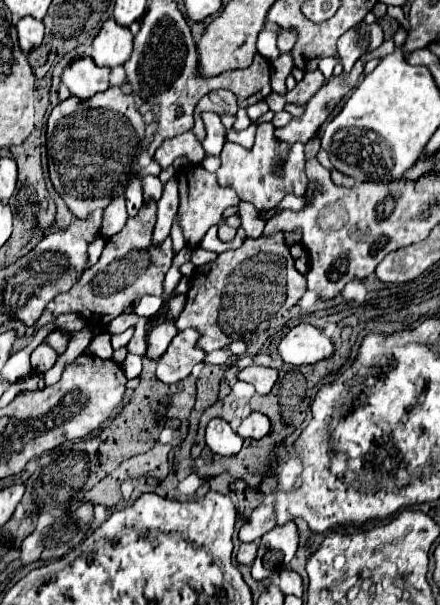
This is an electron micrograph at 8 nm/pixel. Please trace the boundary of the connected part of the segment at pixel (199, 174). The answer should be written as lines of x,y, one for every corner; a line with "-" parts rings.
191,163
191,165
181,167
181,169
187,169
187,171
183,171
177,177
177,181
179,181
179,199
181,199
179,213
177,213
177,223
181,225
185,245
189,249
195,249
195,247
199,247
207,229
221,221
223,211
231,205
239,205
239,197
235,195
235,191
231,191
231,187
219,187
217,179
215,179
215,173
205,171
201,165

